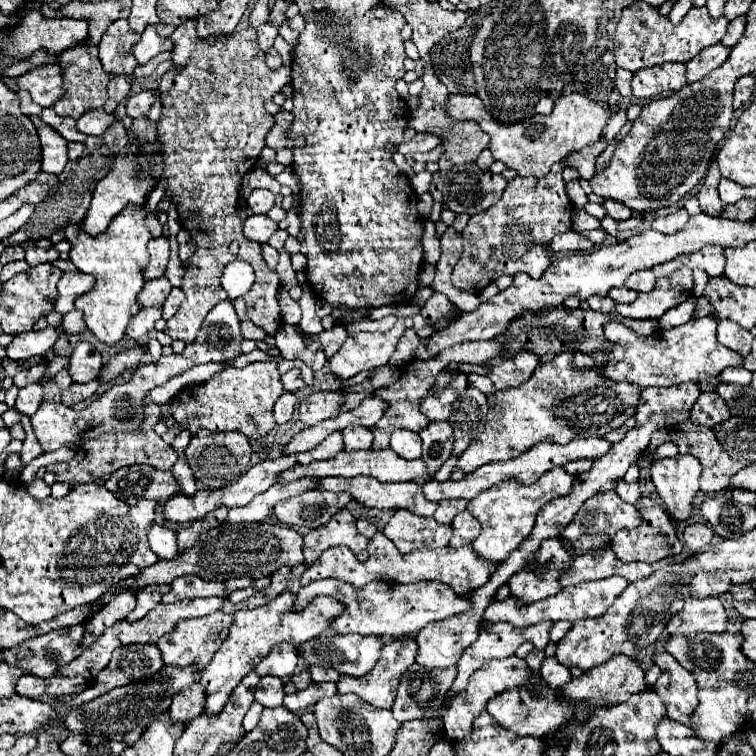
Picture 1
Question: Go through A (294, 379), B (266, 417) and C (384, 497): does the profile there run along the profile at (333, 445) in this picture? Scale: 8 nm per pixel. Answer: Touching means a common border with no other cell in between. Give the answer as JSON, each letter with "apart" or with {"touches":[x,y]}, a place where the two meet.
{"A":"apart","B":"apart","C":"apart"}

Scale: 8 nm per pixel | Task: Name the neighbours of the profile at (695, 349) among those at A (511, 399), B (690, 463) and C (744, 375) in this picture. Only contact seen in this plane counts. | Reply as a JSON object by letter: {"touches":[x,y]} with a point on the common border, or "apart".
{"A":{"touches":[620,381]},"B":"apart","C":{"touches":[726,369]}}

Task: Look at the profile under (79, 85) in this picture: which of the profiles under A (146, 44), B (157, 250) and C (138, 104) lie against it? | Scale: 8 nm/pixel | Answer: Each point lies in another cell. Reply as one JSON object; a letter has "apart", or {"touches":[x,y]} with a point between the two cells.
{"A":"apart","B":"apart","C":"apart"}

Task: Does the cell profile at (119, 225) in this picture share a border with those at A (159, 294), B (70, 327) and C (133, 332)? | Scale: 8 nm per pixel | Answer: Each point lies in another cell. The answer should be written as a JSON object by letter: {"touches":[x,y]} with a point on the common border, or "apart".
{"A":{"touches":[138,296]},"B":{"touches":[83,315]},"C":{"touches":[129,321]}}

